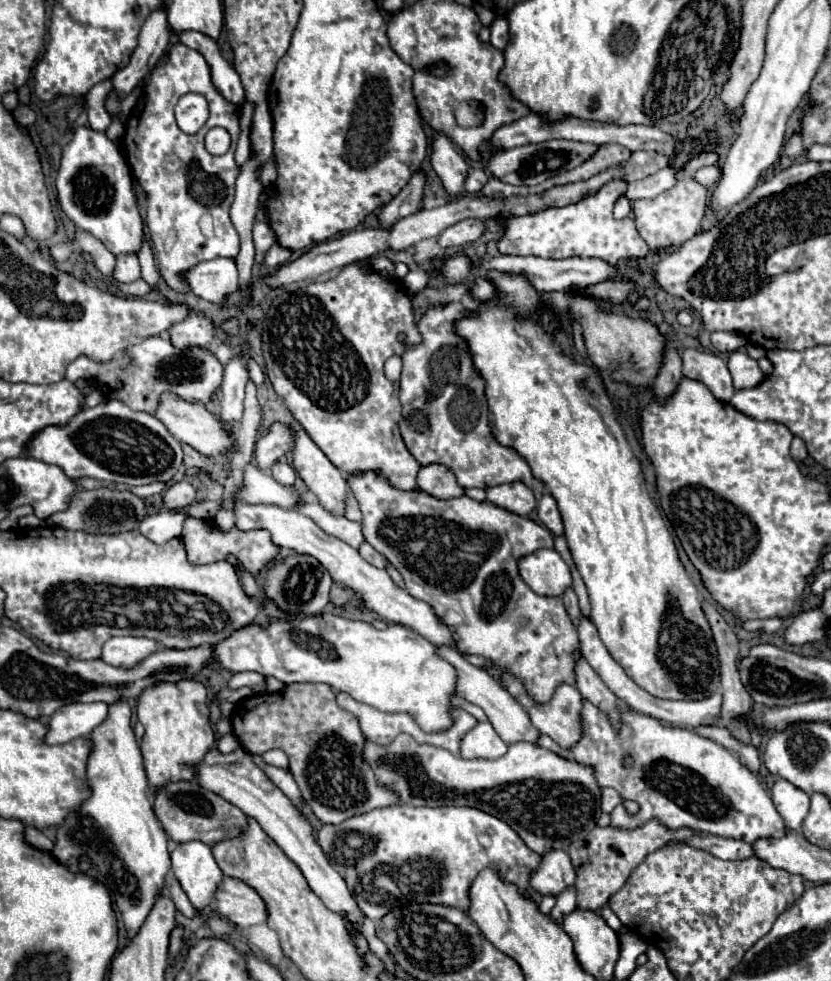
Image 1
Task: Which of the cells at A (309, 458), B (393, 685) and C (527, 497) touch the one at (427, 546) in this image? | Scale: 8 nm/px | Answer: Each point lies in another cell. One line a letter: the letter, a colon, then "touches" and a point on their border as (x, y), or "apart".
A: touches (347, 482)
B: apart
C: touches (506, 509)

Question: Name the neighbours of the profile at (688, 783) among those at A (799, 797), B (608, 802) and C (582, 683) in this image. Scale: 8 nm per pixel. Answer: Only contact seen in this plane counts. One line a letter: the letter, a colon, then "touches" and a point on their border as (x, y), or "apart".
A: touches (777, 811)
B: touches (613, 789)
C: touches (600, 709)

